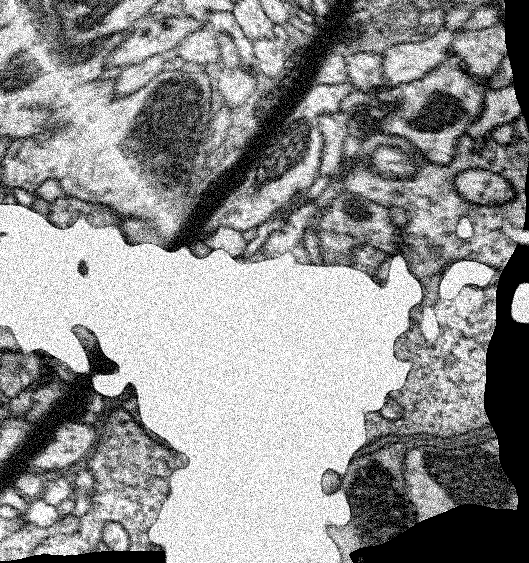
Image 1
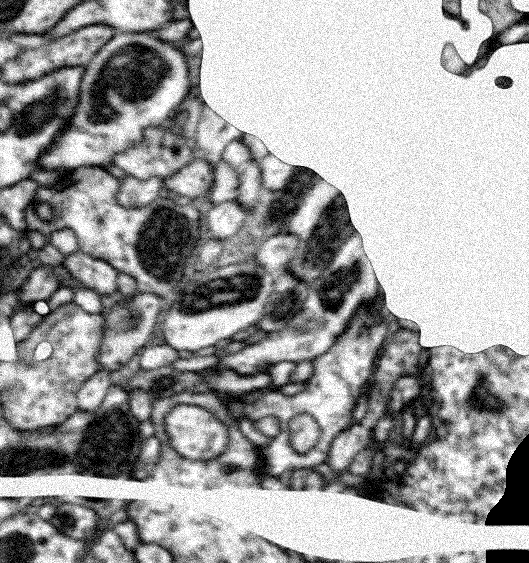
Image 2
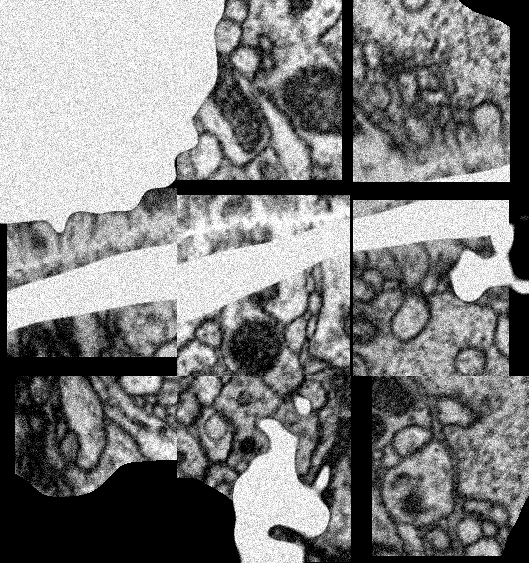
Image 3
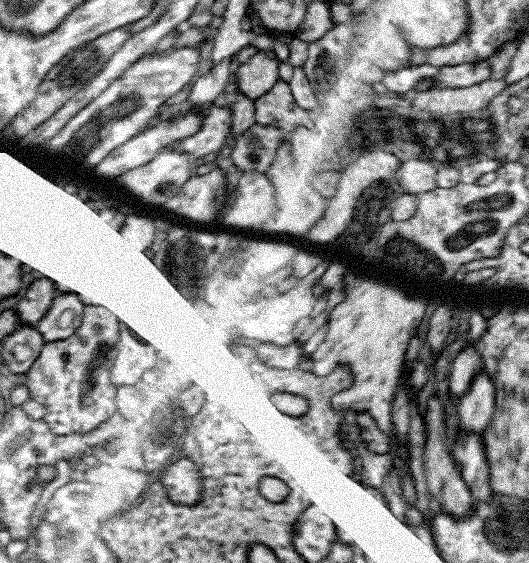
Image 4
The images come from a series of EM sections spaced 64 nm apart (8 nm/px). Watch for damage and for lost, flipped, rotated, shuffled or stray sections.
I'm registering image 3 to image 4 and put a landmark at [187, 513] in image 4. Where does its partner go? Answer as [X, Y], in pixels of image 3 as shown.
[491, 426]

